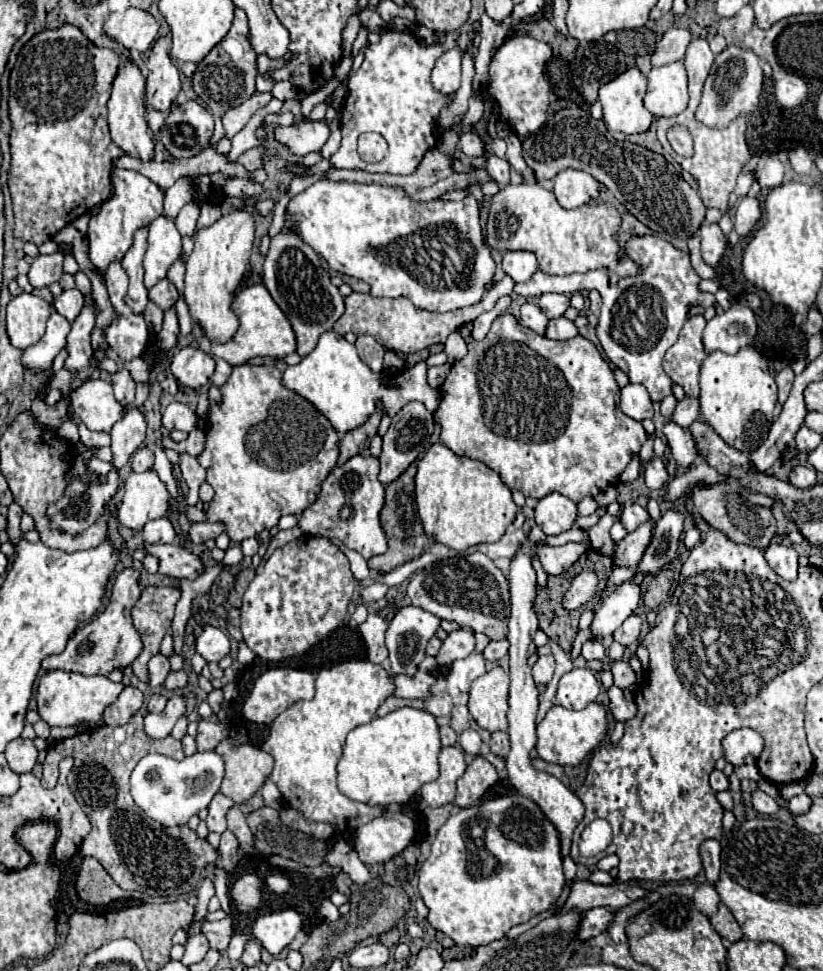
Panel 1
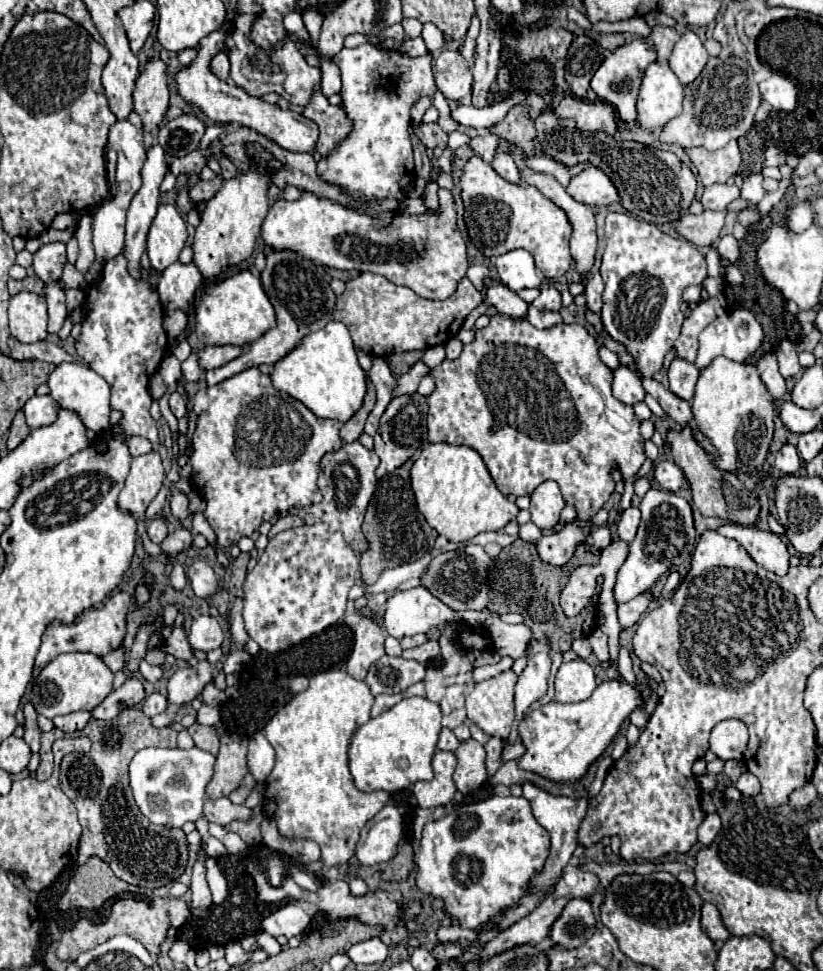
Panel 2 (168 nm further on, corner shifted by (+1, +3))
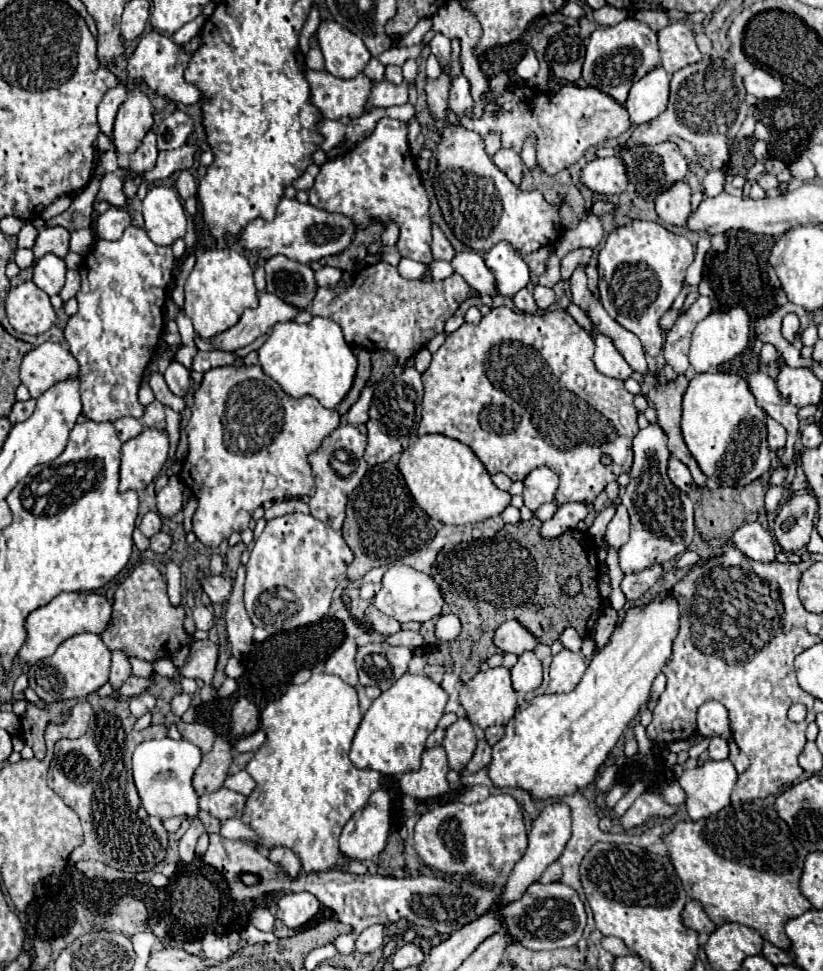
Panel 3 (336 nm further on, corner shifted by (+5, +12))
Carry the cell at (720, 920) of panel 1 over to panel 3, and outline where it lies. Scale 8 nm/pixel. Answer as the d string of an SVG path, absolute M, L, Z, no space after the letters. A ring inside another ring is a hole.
M689 900L681 912L681 918L683 918L683 924L695 932L705 932L705 934L711 934L715 930L715 924L709 920L709 916L705 914L705 910L701 908L701 904Z

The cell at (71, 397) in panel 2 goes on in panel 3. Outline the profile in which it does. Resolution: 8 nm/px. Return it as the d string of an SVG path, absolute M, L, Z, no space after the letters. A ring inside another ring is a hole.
M45 342L23 356L21 382L31 398L39 398L55 382L69 376L79 376L79 364L63 344Z

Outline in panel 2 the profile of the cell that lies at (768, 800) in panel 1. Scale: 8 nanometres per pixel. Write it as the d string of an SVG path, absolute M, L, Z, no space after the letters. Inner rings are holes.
M745 773L739 781L737 781L737 785L735 785L743 795L757 795L759 791L761 791L761 785L759 785L759 781L757 781L757 777L753 775L753 773Z

